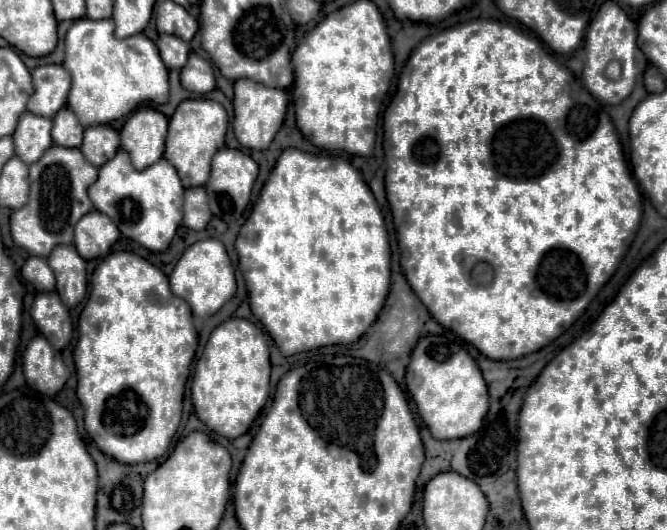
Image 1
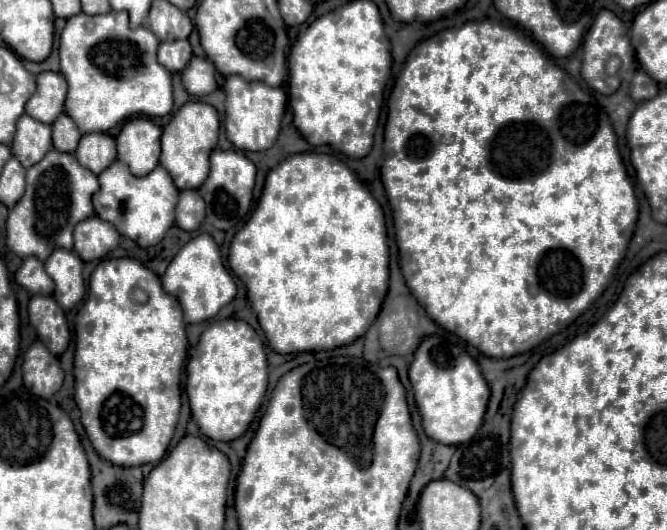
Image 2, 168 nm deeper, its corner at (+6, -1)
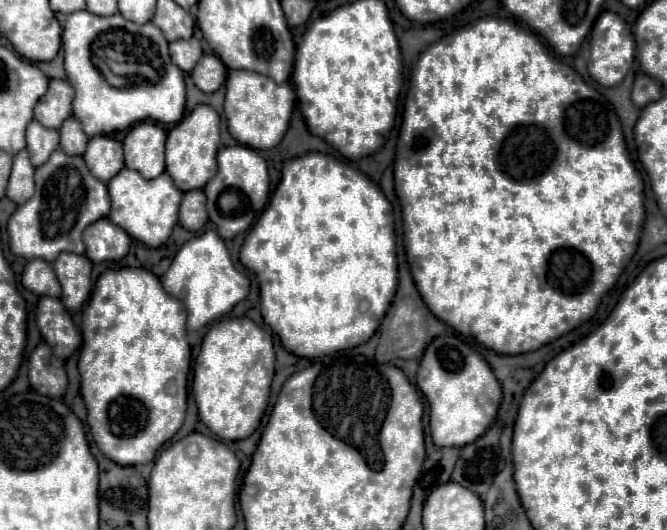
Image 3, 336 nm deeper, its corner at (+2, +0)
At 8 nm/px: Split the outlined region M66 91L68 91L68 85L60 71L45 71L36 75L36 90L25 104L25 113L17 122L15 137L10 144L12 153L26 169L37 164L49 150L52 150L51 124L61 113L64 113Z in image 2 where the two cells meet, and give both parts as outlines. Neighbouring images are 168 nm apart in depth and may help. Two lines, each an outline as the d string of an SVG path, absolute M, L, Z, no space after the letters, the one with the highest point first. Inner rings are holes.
M45 71L36 75L36 90L25 104L25 113L43 124L53 124L64 113L66 85L63 74Z
M26 113L17 122L15 137L10 144L12 153L26 168L42 160L52 150L52 127L38 122Z

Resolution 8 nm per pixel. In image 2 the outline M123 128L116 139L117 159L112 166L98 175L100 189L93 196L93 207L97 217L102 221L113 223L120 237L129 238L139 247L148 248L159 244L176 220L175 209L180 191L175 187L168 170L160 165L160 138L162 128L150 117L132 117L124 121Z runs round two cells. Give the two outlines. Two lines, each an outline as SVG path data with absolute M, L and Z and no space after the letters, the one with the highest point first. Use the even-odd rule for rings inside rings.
M150 117L124 121L116 139L117 159L129 166L133 175L143 177L160 165L162 128Z
M116 159L112 166L109 166L109 168L106 168L105 171L98 175L98 181L100 189L92 199L94 212L102 221L113 223L121 238L129 238L142 248L156 246L165 238L168 230L171 229L176 220L175 209L180 191L175 187L173 179L170 178L168 170L165 170L164 166L157 165L150 174L139 177L133 175L132 171L129 171L129 166Z

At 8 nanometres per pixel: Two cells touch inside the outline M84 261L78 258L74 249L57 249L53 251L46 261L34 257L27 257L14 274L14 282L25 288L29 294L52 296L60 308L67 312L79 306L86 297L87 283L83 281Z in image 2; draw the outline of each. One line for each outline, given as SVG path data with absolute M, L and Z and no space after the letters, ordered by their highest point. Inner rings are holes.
M57 249L44 261L44 268L54 281L52 298L67 312L79 306L86 297L87 283L83 281L84 261L74 249Z
M27 257L14 274L14 282L25 288L29 294L52 296L54 281L44 268L44 261L34 257Z

